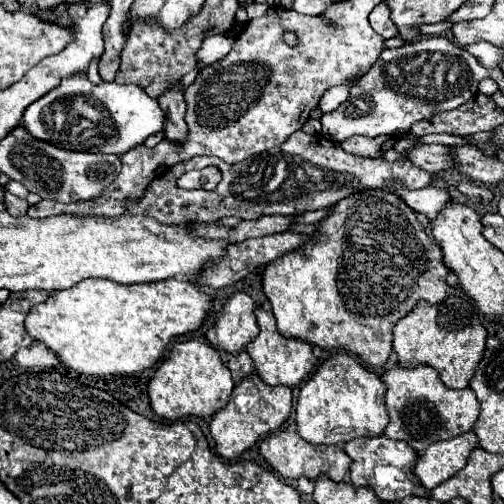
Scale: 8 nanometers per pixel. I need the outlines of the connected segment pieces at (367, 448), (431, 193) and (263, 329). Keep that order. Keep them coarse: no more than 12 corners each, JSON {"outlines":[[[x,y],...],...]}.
{"outlines":[[[388,436],[350,440],[352,484],[370,486],[384,502],[404,492],[374,486],[372,470],[390,464],[414,478],[418,454]],[[402,188],[398,198],[430,222],[450,202],[448,190]],[[256,308],[260,334],[246,346],[268,386],[294,386],[316,366],[312,346],[286,340]]]}

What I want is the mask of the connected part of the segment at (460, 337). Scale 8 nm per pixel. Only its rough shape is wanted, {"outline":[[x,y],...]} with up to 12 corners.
{"outline":[[468,298],[418,304],[394,326],[398,364],[466,388],[486,328]]}

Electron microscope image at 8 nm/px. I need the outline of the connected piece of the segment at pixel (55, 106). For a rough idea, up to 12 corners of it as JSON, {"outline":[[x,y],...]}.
{"outline":[[84,72],[22,122],[60,148],[122,156],[164,132],[140,86]]}

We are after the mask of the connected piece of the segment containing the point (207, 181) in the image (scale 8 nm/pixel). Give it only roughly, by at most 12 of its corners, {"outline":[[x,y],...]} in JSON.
{"outline":[[216,166],[182,174],[176,184],[186,190],[214,190],[222,174]]}

